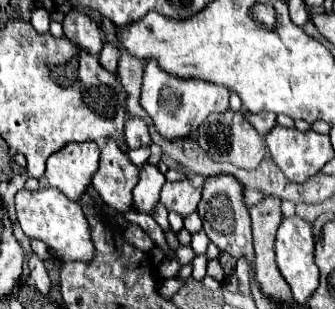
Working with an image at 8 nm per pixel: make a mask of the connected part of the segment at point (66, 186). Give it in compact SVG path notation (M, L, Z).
M96 142L66 144L46 162L44 176L48 186L58 188L72 202L84 202L84 196L90 194L92 176L98 170L98 160L100 150Z

